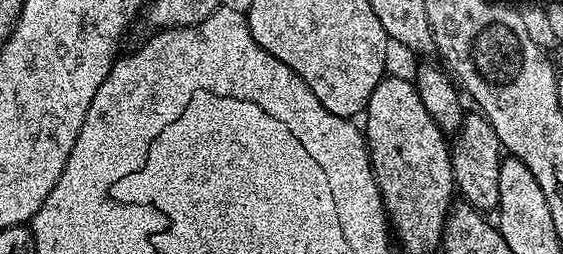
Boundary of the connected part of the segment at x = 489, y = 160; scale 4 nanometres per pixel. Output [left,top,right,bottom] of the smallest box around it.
[449,112,505,212]

